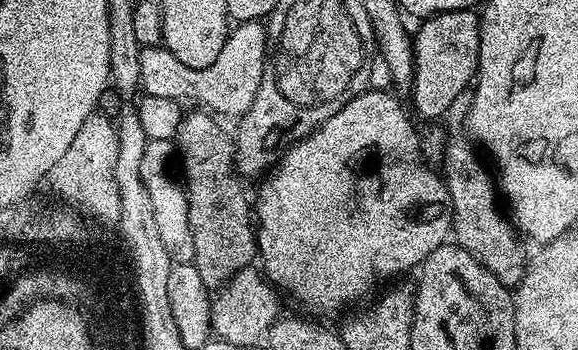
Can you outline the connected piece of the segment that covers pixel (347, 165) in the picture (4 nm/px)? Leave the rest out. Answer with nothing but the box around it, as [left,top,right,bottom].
[252,89,448,315]

